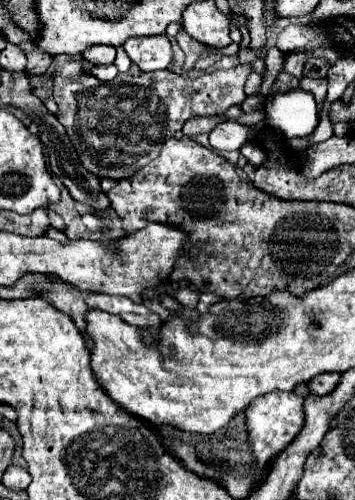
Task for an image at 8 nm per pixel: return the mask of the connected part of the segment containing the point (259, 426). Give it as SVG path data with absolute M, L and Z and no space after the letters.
M268 393L256 397L246 409L246 425L250 435L250 449L258 459L258 465L266 465L276 459L302 431L304 427L304 397L296 397L296 393Z

